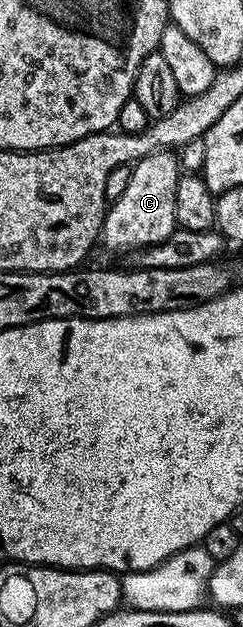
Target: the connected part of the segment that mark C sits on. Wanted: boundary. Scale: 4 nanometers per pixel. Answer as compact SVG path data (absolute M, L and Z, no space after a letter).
M158 149L134 161L131 170L122 196L108 205L105 223L101 225L99 244L109 252L132 253L152 244L161 244L178 227L177 190L181 177L178 157L168 149Z

